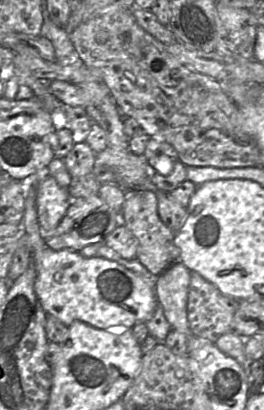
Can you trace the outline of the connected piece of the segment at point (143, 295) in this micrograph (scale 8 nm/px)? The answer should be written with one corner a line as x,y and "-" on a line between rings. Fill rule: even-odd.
47,167
19,181
21,193
25,198
25,212
21,228
25,230
31,246
32,263
36,269
34,290
44,311
55,316
67,326
76,320
98,329
132,328
137,323
146,323
151,319
159,305
155,293
155,282
145,279
117,262
97,255
86,258
75,250
63,249
55,251
45,244
44,239
41,237
37,217
36,188
48,175

